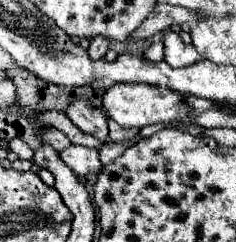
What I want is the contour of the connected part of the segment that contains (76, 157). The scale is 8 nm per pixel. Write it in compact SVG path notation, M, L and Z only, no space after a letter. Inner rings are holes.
M70 144L58 156L78 176L92 176L94 178L102 170L102 164L100 164L100 158L98 158L98 150L94 150L94 148Z

